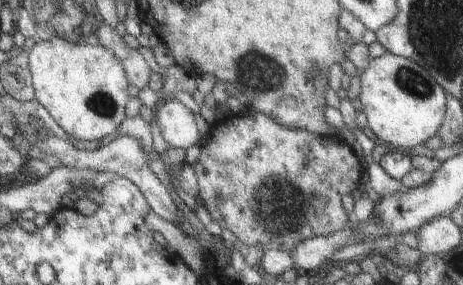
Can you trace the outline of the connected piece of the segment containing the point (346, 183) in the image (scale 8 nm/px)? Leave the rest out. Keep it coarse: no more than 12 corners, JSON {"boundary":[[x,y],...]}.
{"boundary":[[248,108],[216,121],[199,197],[253,247],[349,225],[359,151]]}

